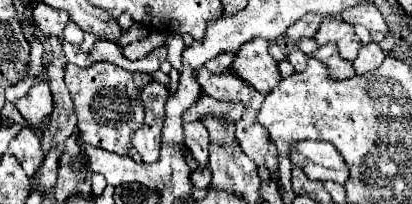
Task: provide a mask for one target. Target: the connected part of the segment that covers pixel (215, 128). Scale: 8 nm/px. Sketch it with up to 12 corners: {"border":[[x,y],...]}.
{"border":[[201,120],[211,142],[235,142],[235,124]]}

